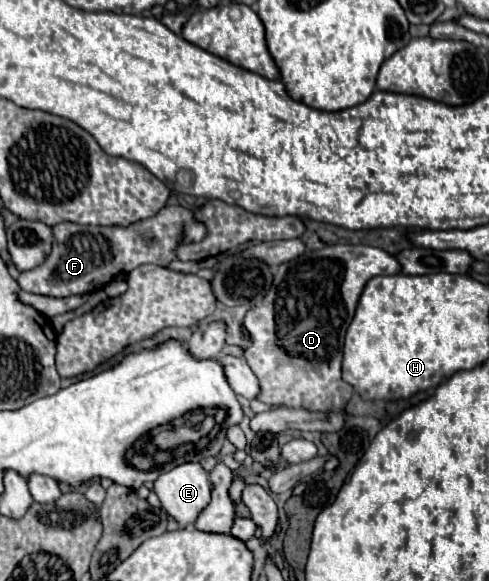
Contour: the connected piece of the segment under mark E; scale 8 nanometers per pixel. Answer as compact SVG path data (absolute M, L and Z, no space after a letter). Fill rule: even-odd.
M188 462L162 474L154 482L162 508L180 528L190 528L210 504L210 480L200 464Z

